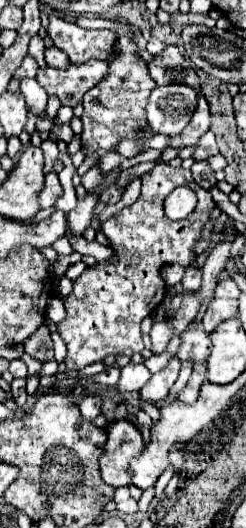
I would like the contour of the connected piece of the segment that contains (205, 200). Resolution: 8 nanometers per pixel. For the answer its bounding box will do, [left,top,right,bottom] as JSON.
[57,163,213,369]

